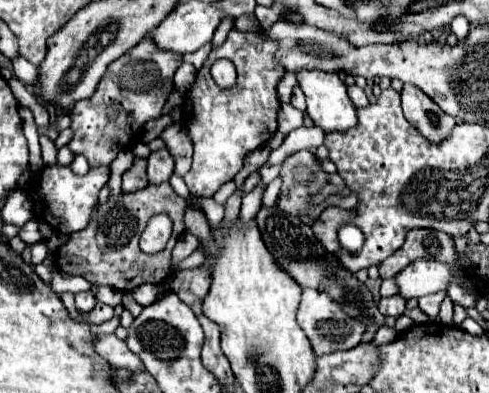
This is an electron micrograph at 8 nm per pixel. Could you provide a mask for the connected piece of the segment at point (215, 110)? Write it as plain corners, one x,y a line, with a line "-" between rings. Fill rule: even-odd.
230,30
226,42
212,50
204,66
198,70
196,82
188,92
188,104
184,104
184,126
194,142
194,162
184,176
184,182
194,196
214,196
222,184
236,176
246,154
274,136
276,112
280,110
276,86
284,76
284,68
272,60
272,52
276,52
276,46
262,38
262,34
-
218,58
232,60
238,70
238,82
228,90
218,88
208,72

